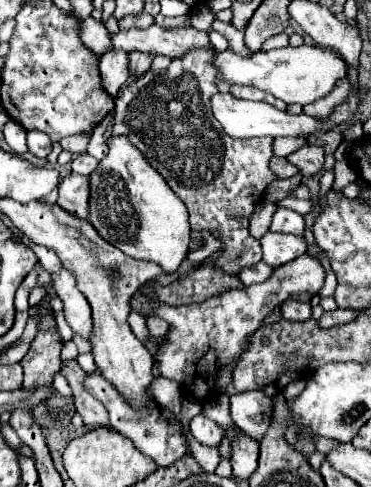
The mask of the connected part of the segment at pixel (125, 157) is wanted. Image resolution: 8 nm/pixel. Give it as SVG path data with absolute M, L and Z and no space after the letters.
M110 136L108 154L88 180L88 220L98 234L132 258L152 260L164 272L176 272L190 242L188 212L166 180L142 158L142 152L126 136Z

